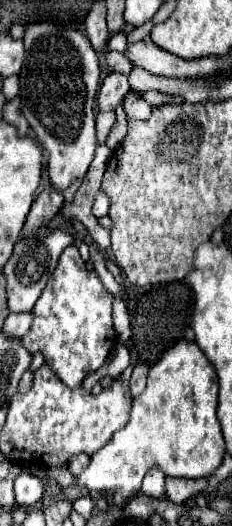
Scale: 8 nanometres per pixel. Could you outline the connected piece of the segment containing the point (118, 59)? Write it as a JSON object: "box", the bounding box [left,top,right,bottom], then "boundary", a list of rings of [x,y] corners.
{"box":[106,51,134,75],"boundary":[[[110,51],[106,55],[106,65],[112,69],[112,71],[120,71],[124,75],[128,75],[132,69],[134,69],[134,63],[128,59],[128,55],[124,53],[118,53],[118,51]]]}

